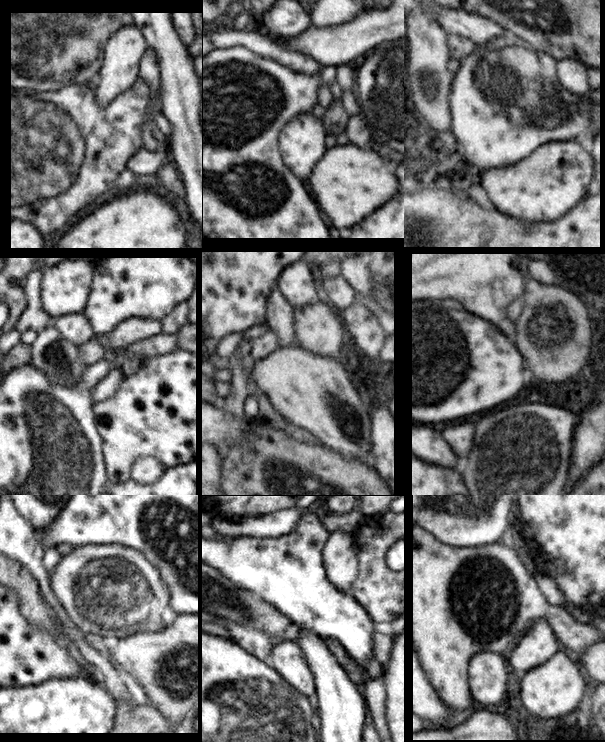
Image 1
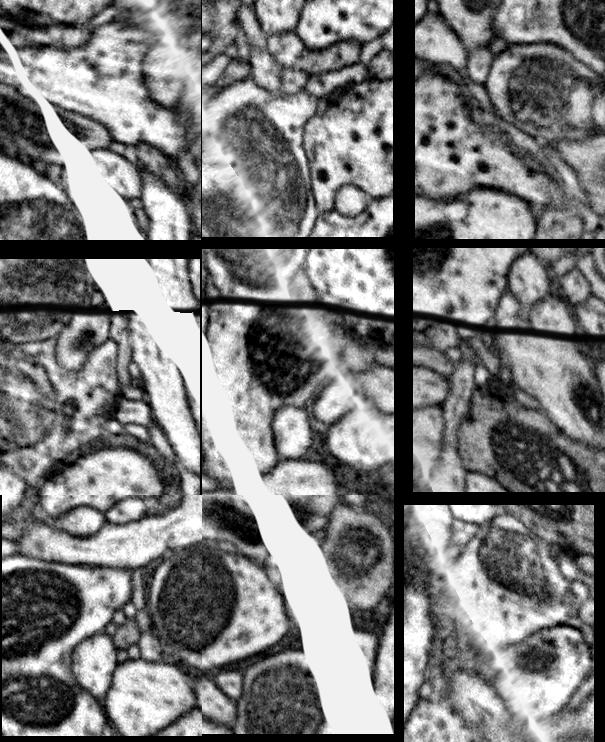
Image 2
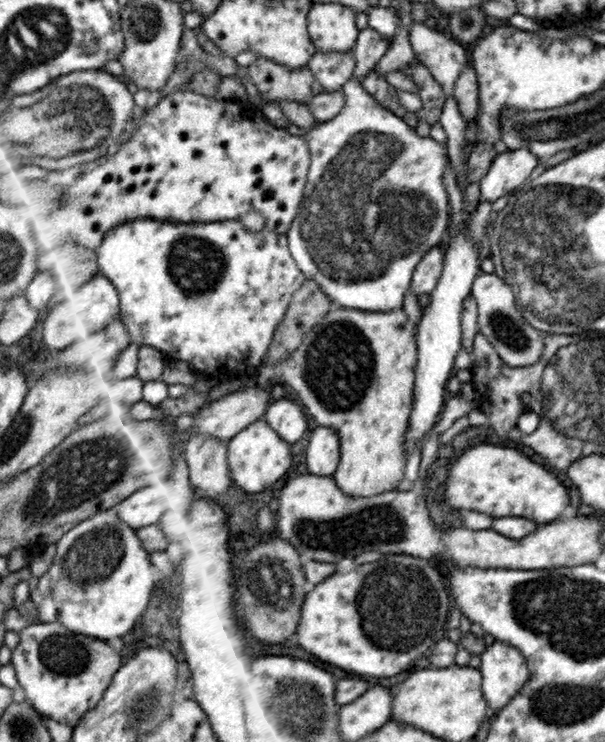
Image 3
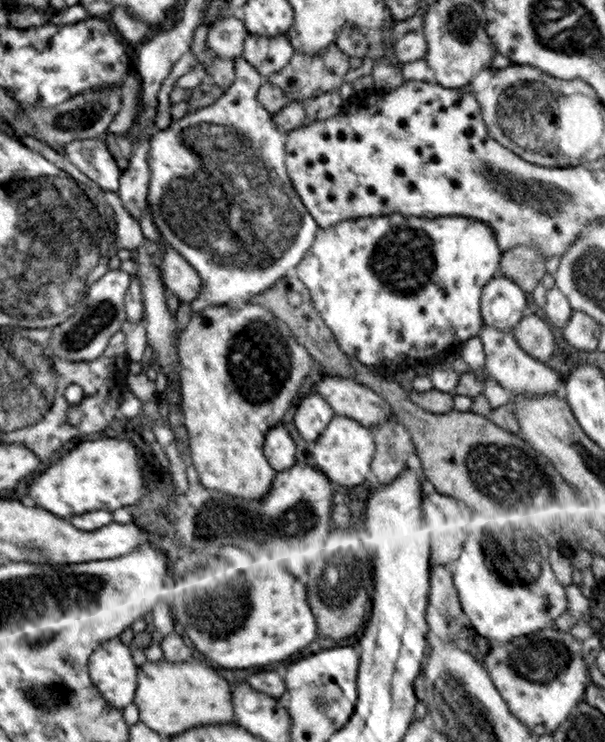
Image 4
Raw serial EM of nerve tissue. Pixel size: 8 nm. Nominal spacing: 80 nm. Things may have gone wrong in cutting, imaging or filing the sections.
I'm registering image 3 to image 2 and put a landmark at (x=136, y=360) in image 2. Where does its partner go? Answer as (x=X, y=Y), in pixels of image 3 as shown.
(x=455, y=352)

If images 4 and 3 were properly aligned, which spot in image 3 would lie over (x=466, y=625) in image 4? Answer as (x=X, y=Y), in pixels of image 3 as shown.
(x=142, y=618)

